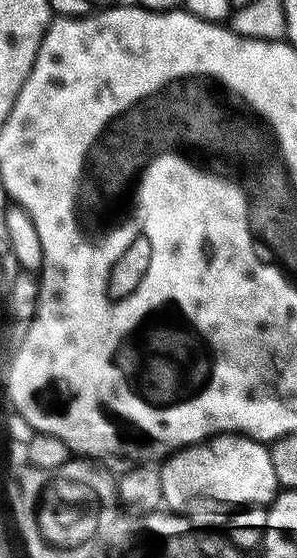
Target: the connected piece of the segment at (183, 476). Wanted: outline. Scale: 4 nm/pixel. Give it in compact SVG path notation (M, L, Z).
M223 434L201 444L191 444L165 457L163 464L166 465L161 465L160 471L165 507L194 520L214 516L218 508L242 510L247 506L269 505L280 491L269 447L248 436Z

